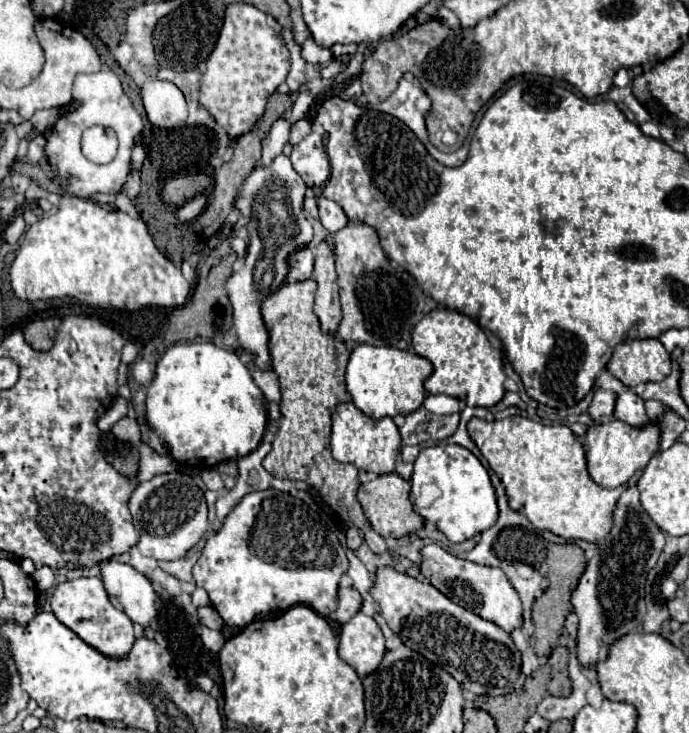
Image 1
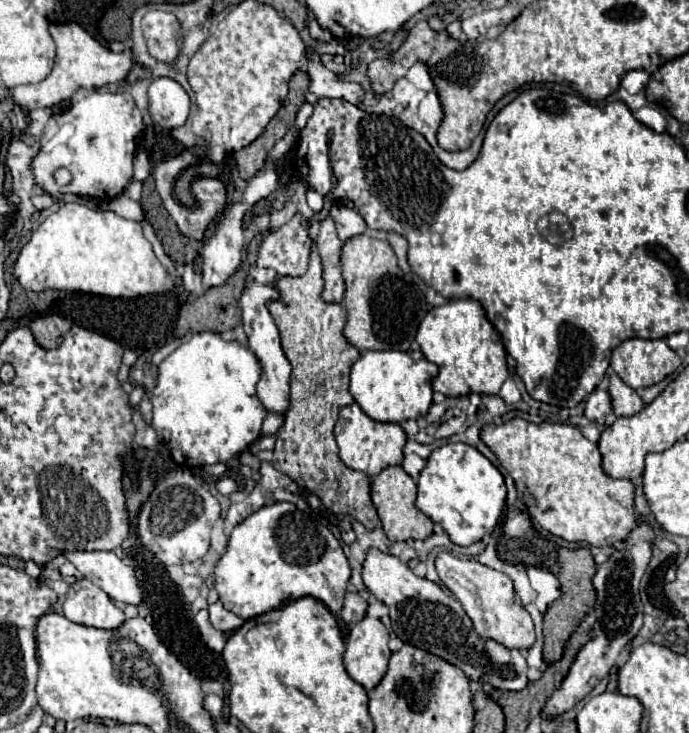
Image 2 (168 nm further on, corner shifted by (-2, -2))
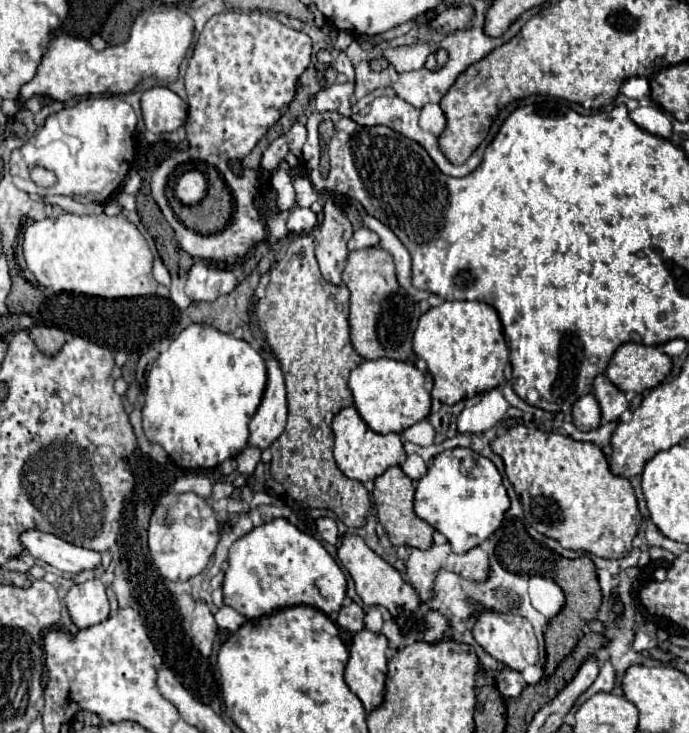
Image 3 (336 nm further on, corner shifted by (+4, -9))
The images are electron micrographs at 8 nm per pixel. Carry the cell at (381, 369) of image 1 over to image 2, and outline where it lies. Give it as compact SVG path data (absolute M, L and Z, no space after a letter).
M366 351L352 367L350 393L374 421L402 423L420 419L428 413L432 405L432 381L436 375L438 367L428 359L414 361L404 351Z

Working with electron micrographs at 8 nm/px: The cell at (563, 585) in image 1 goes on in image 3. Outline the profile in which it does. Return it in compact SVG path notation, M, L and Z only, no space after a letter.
M580 556L576 560L560 558L560 562L556 564L556 570L554 570L554 582L564 590L566 604L564 604L564 610L560 610L560 614L550 620L550 624L544 632L546 658L548 658L546 664L544 664L544 674L546 676L554 674L556 666L562 662L562 658L566 658L572 652L572 648L578 642L578 634L580 634L582 626L596 618L596 612L602 604L602 592L600 592L600 586L598 586L596 568L594 568L594 564L588 556Z

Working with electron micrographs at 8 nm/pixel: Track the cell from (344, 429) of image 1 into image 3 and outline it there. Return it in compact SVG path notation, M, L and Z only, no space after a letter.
M354 406L340 410L332 420L334 434L334 460L342 474L354 478L358 482L368 482L384 474L392 466L400 466L406 460L406 452L402 448L402 440L398 434L378 434L370 430Z

